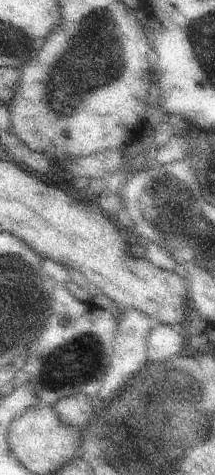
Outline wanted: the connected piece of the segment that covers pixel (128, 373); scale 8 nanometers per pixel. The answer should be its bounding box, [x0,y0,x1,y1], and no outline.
[95,311,151,403]

